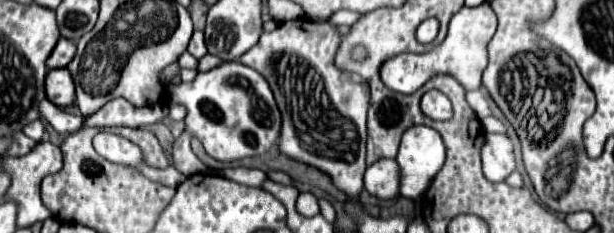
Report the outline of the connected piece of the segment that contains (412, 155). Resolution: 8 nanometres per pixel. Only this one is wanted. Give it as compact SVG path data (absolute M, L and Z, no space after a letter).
M428 126L408 128L396 158L402 172L400 194L412 200L422 198L436 172L442 168L444 154L444 144L436 130Z

